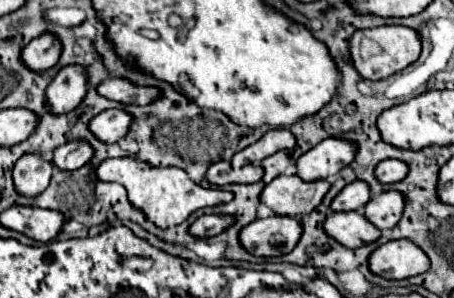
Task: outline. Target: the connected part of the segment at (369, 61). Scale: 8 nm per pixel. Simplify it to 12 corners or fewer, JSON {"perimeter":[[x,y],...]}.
{"perimeter":[[405,26],[357,30],[349,40],[363,80],[383,80],[419,58]]}

